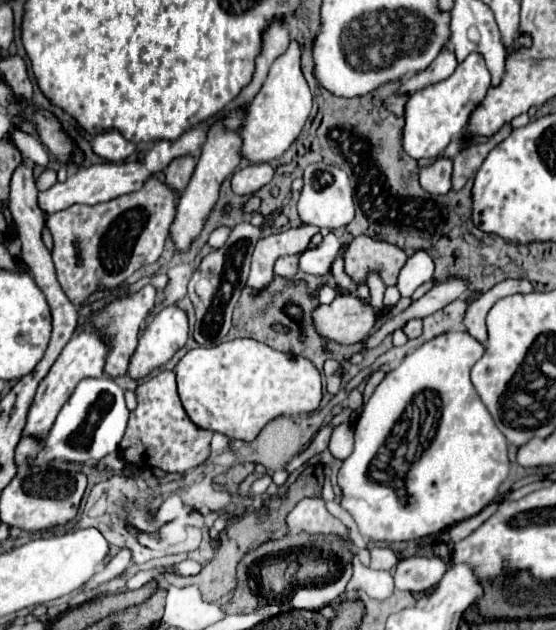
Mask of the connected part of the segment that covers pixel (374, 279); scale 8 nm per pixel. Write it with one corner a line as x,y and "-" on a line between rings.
377,272
368,274
366,283
371,292
371,305
377,317
380,317
384,309
383,297
386,286

